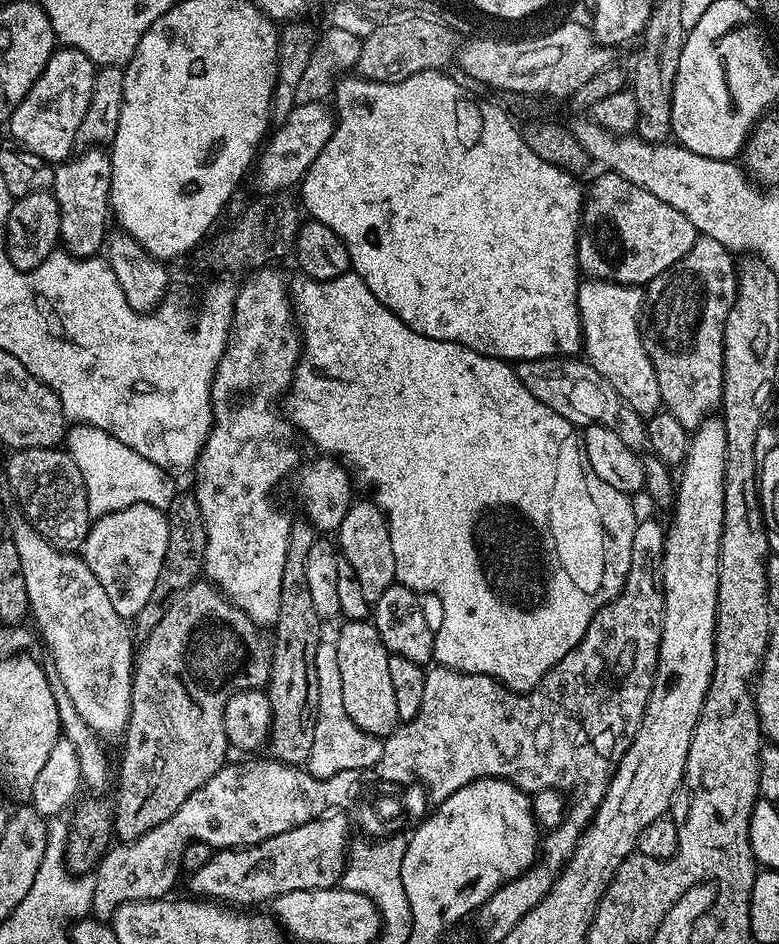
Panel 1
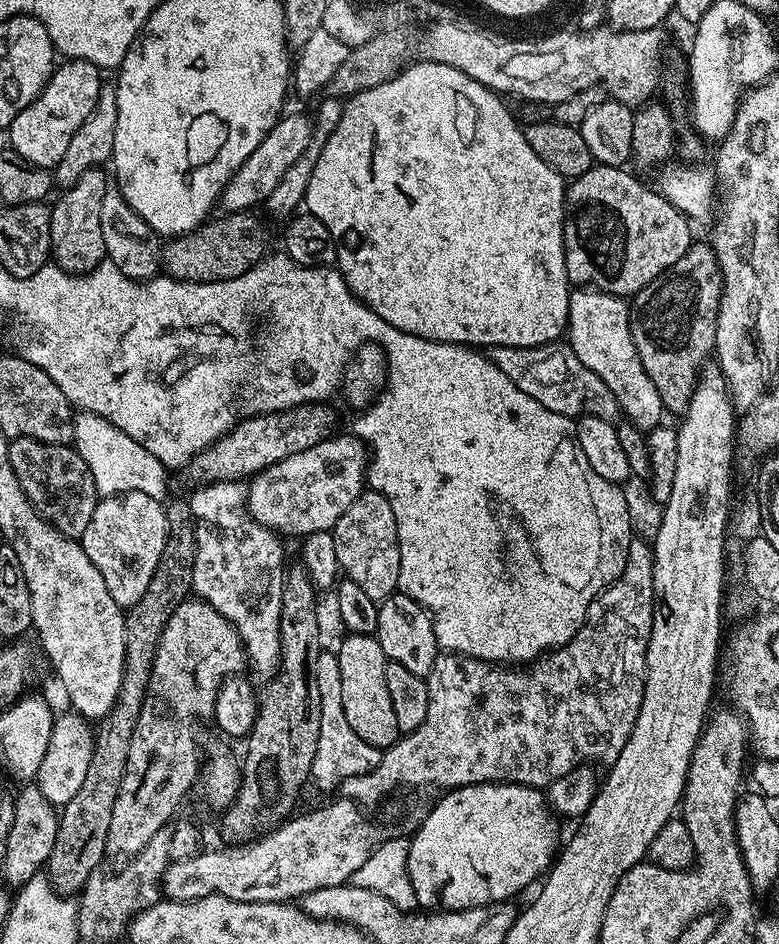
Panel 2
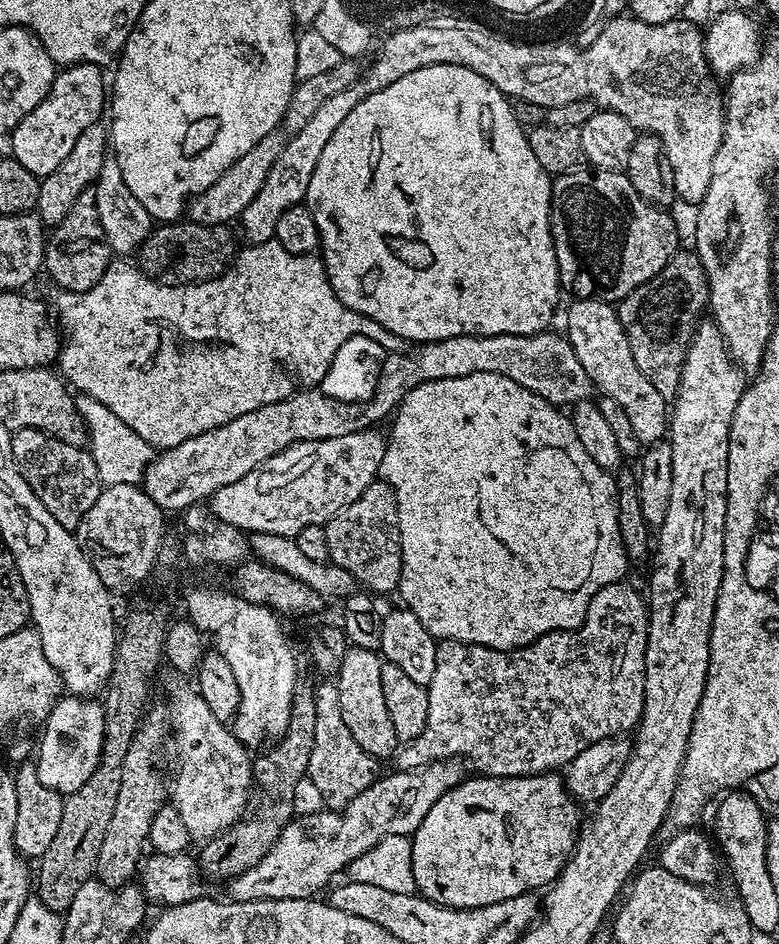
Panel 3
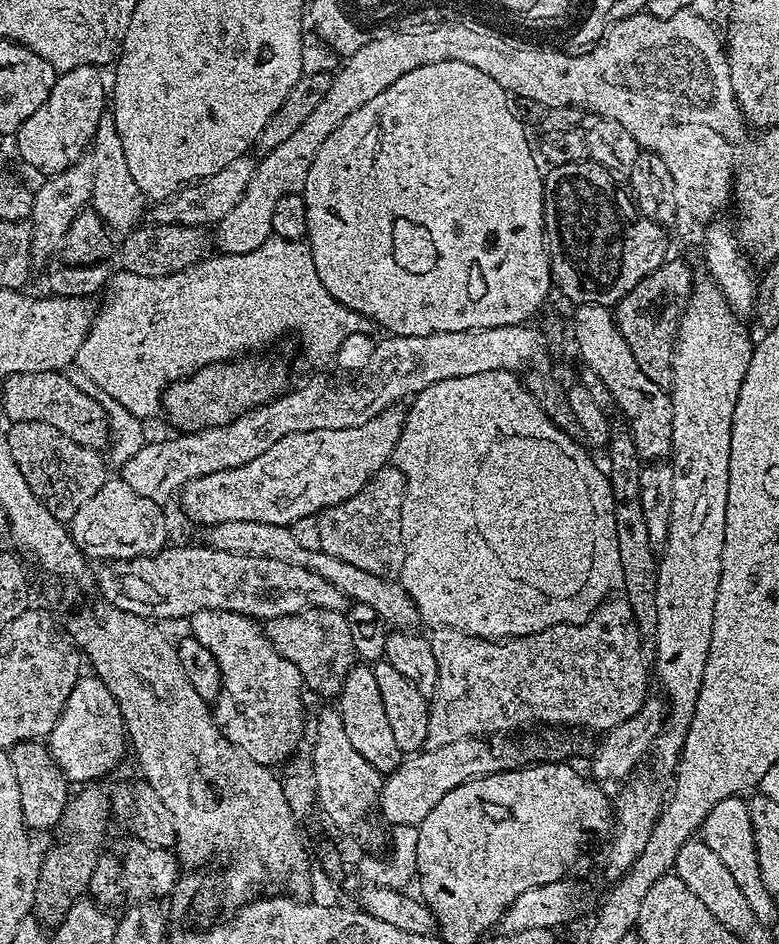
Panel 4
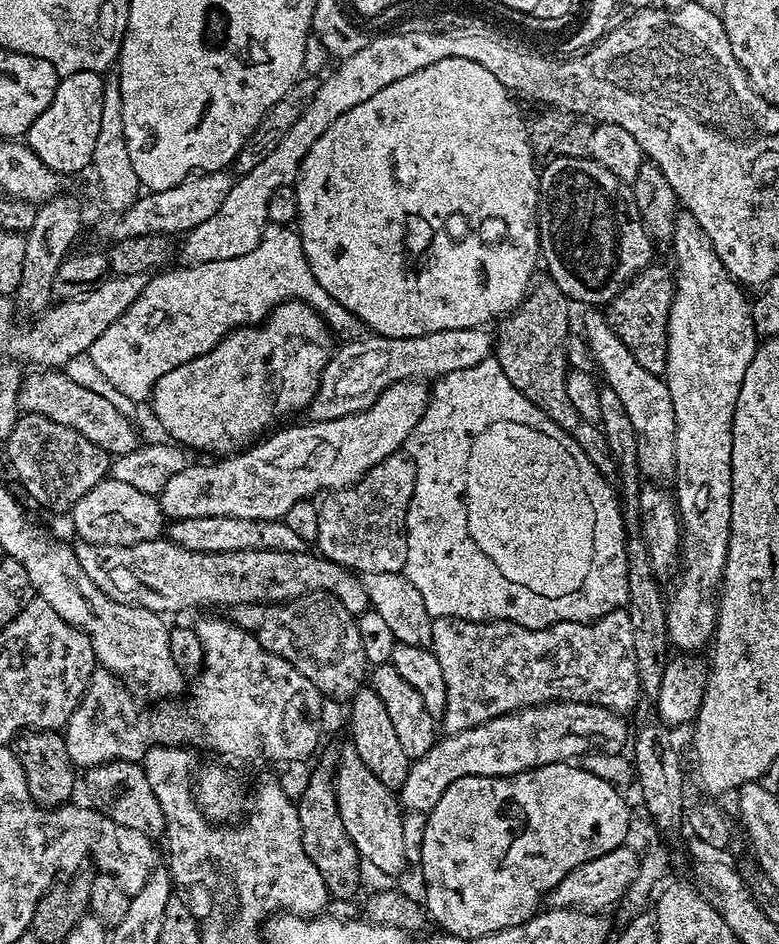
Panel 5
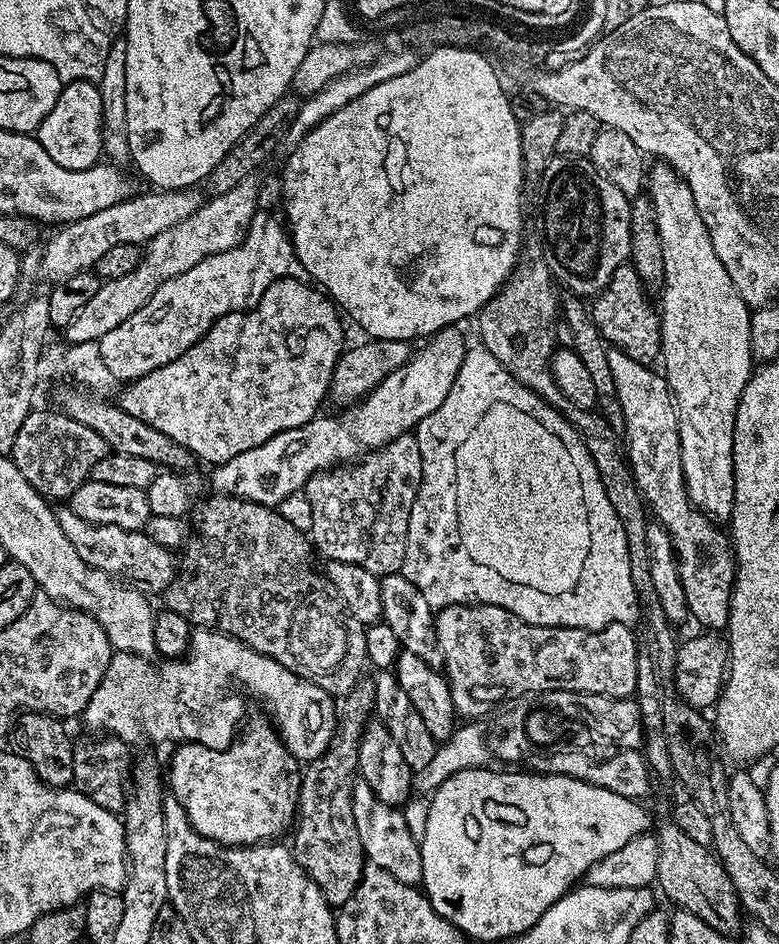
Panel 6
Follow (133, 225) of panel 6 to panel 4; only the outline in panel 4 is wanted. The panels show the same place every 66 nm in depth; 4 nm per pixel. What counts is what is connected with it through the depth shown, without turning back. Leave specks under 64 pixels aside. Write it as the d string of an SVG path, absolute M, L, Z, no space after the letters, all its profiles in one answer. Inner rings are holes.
M245 154L230 162L218 174L210 174L191 184L185 184L179 192L175 192L166 200L161 200L155 205L156 208L150 212L150 220L153 224L177 224L178 226L190 226L191 228L207 229L220 223L234 206L246 194L246 186L250 186L250 180L256 170L257 161L251 160L251 155Z

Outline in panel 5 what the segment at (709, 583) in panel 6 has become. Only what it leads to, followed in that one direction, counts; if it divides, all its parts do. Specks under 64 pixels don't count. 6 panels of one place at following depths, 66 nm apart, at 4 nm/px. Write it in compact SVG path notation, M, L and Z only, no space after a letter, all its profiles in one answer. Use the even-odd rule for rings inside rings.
M588 310L584 316L584 336L594 359L600 363L599 375L603 383L613 388L622 400L630 423L637 435L638 466L641 477L652 482L668 482L676 474L676 423L674 422L674 402L670 402L670 390L663 379L650 370L642 370L626 350L622 338L614 334L608 324L607 315L600 310Z

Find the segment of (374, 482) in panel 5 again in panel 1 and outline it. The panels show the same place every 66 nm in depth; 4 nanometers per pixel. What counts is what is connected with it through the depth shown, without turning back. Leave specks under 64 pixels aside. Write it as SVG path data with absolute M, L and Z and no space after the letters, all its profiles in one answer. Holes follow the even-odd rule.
M367 498L357 499L349 508L346 518L342 518L339 536L338 551L341 557L350 562L362 586L362 594L366 594L368 601L375 602L391 584L396 583L394 550L390 550L390 530L384 511Z

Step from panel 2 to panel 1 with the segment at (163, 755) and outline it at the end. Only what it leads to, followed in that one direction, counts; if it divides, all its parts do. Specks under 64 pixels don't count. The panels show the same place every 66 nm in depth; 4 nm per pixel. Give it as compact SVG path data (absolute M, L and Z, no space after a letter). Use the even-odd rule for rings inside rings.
M201 578L180 595L178 602L174 602L174 606L170 606L170 610L166 610L166 614L162 614L162 622L158 622L158 626L154 626L154 630L148 636L143 637L141 644L144 645L141 648L139 645L134 656L132 713L128 719L128 728L122 737L124 757L120 760L120 772L118 768L120 789L116 792L116 804L114 800L114 832L121 841L137 840L142 834L154 830L154 826L166 822L166 818L175 814L178 806L182 806L182 802L186 802L186 798L190 798L190 794L194 794L194 790L198 790L207 780L214 778L217 770L224 767L229 759L228 752L230 753L230 745L226 738L226 726L224 725L228 701L238 692L263 689L272 674L272 646L269 637L267 635L264 637L260 632L263 632L261 625L255 624L242 609L237 608L215 584Z

